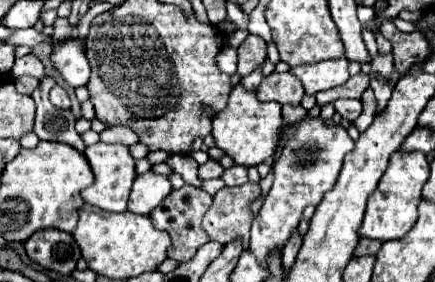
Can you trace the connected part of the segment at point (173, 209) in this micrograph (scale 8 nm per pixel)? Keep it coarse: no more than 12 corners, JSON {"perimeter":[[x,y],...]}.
{"perimeter":[[183,185],[151,211],[171,239],[169,257],[189,261],[209,241],[201,217],[211,195]]}

